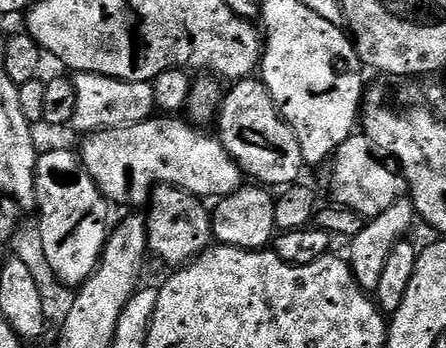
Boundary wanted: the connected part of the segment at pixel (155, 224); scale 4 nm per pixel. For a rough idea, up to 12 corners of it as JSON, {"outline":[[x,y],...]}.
{"outline":[[156,185],[144,214],[149,253],[169,267],[214,244],[206,202]]}

